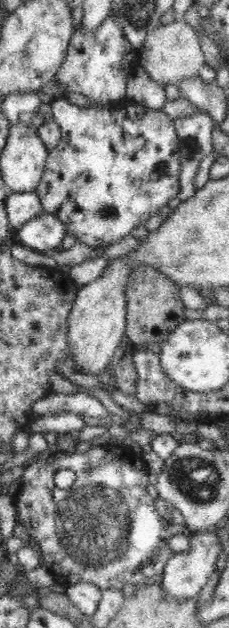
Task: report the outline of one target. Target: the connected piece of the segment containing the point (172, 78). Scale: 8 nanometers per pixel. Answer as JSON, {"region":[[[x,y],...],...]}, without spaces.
{"region":[[[183,20],[157,27],[147,36],[139,52],[142,56],[141,67],[145,73],[163,87],[179,85],[183,80],[197,77],[206,64],[197,32]]]}

